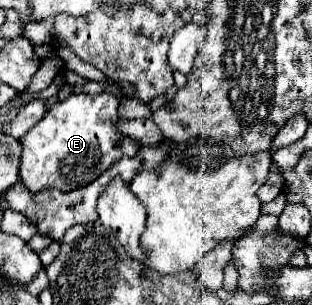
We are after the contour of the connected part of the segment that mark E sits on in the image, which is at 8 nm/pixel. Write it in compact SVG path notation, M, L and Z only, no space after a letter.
M73 93L63 101L57 101L51 105L47 115L21 139L21 183L29 191L41 191L41 189L61 189L61 191L73 191L79 187L85 187L87 183L95 181L103 171L107 171L115 161L121 157L133 157L139 151L139 143L131 137L123 135L117 129L117 121L121 119L119 109L121 99L113 93L99 93L99 95L87 95L87 93Z

